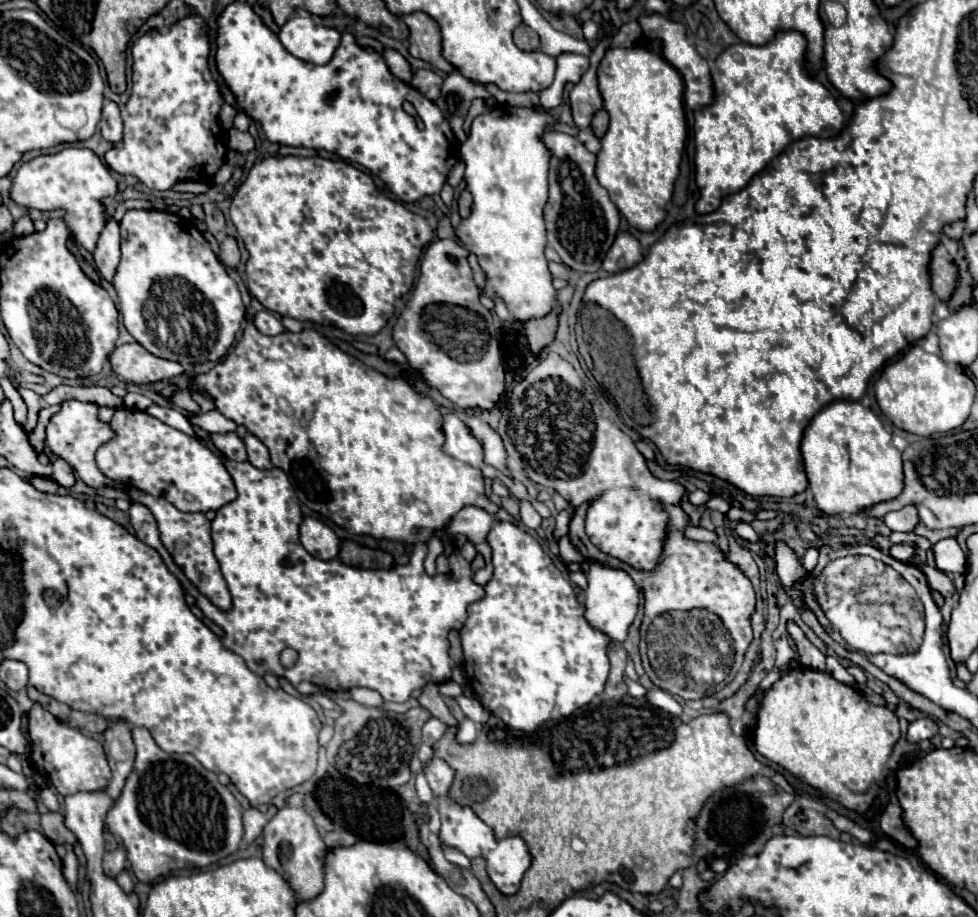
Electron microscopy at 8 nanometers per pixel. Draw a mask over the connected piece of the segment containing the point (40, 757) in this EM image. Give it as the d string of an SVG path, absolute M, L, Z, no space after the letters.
M33 704L29 712L29 736L33 740L33 768L39 772L43 770L45 776L49 776L49 782L63 796L69 796L79 788L105 788L107 780L111 780L111 770L107 768L107 760L103 760L103 746L97 740L83 736L79 730L59 722L39 704Z

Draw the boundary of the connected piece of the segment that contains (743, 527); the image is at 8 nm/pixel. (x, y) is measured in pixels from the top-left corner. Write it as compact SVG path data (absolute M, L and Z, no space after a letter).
M737 522L737 524L735 524L735 534L737 534L739 538L747 540L747 542L757 542L755 530L753 530L749 524L745 524L745 522Z

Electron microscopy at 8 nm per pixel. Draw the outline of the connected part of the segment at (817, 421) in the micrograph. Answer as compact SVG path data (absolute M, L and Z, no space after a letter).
M835 400L827 408L823 408L807 426L803 442L801 442L803 462L809 478L809 488L815 496L817 508L829 516L835 514L857 514L871 504L891 500L901 494L903 490L903 466L901 466L901 452L893 446L891 434L885 430L879 416L863 408L859 402Z

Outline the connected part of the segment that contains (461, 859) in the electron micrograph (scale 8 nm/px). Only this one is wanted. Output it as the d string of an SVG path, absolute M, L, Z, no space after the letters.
M443 848L443 852L445 852L445 858L447 858L451 864L457 864L457 866L461 866L461 868L469 868L469 866L471 866L469 860L467 860L459 850L455 850L455 848Z

